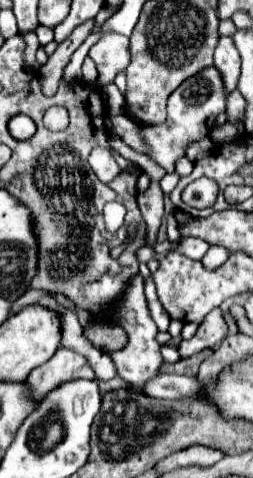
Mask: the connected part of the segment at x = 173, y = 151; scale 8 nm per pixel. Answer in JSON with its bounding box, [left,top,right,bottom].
[106,67,226,173]

